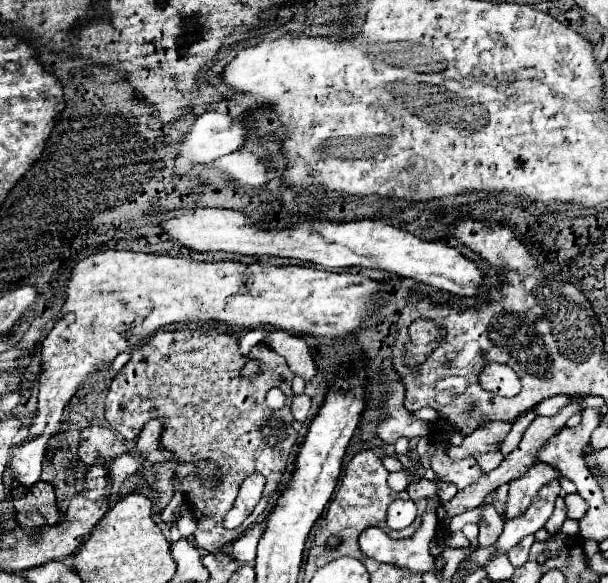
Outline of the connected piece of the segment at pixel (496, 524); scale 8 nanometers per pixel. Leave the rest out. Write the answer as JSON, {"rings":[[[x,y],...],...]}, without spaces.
{"rings":[[[487,506],[479,520],[479,546],[481,548],[493,546],[497,542],[497,536],[501,534],[503,524],[505,524],[503,516],[493,506]]]}

